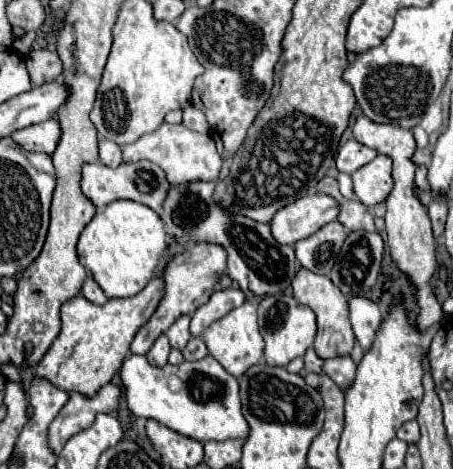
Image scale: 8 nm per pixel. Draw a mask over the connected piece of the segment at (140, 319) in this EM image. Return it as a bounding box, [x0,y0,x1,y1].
[35,258,167,398]

